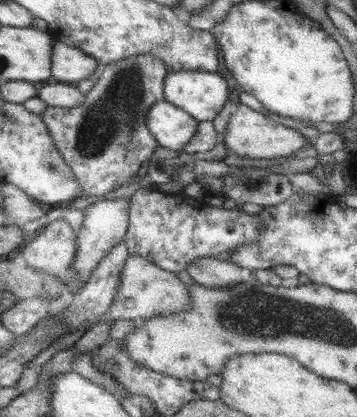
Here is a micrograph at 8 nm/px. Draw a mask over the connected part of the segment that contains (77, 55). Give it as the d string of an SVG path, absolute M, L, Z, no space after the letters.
M57 39L53 55L53 74L60 82L76 84L93 76L100 68L100 60L86 50Z

